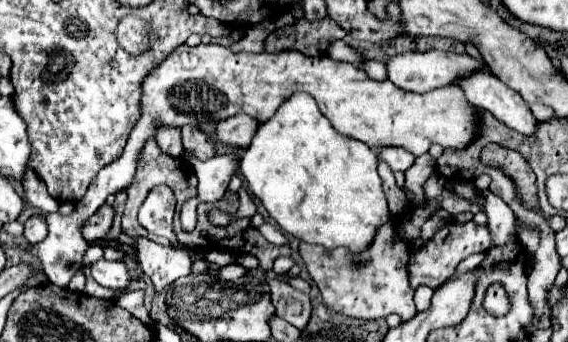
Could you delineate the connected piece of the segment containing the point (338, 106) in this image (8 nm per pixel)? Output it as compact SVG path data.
M182 44L174 52L170 52L160 62L160 66L156 66L154 70L150 70L150 74L146 74L146 78L142 82L140 118L138 118L136 126L132 128L130 138L128 138L120 158L116 158L116 162L110 162L110 166L104 166L98 172L98 176L90 184L86 196L80 202L76 202L76 212L72 212L68 216L60 216L60 214L44 216L44 220L48 224L48 236L44 242L32 246L32 254L38 256L38 260L42 262L42 268L44 268L44 274L48 276L48 280L56 286L68 286L74 272L82 266L82 256L88 246L86 240L82 238L80 226L106 202L106 198L110 194L118 194L120 190L126 190L132 184L144 144L146 144L146 140L154 138L160 128L164 128L164 126L182 128L188 124L198 128L204 122L220 122L220 120L230 118L240 112L244 112L260 122L266 122L268 118L274 116L276 108L298 90L310 94L318 102L320 112L332 122L332 126L338 132L352 136L370 148L400 146L400 148L412 152L414 156L422 156L424 152L428 152L430 144L440 144L444 148L464 148L464 146L468 146L468 142L472 142L472 138L478 132L476 108L468 104L468 100L464 98L464 94L458 86L444 86L440 90L412 94L412 92L400 90L398 86L392 86L392 82L388 82L388 80L376 82L376 80L368 78L368 74L362 68L348 64L348 62L336 62L328 56L312 58L312 56L304 56L298 50L282 50L276 54L268 54L268 52L254 54L254 52L232 52L230 48L224 48L220 44L198 44L198 46Z

